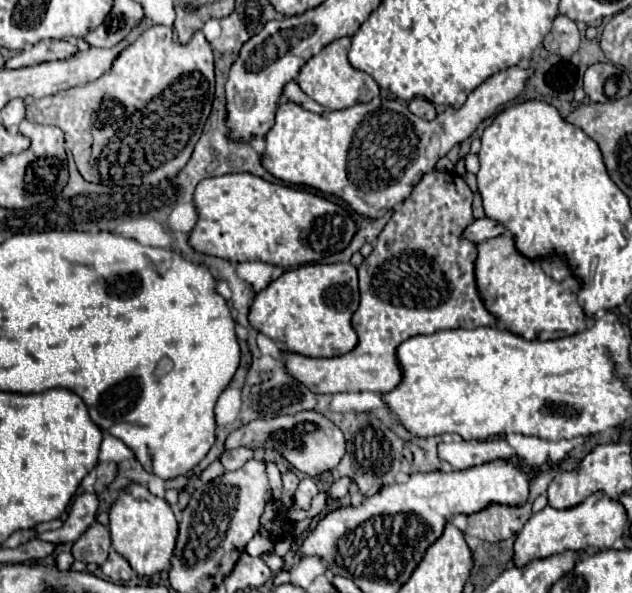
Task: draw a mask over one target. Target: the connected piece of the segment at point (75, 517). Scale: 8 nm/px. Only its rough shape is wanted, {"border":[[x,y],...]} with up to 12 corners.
{"border":[[96,494],[76,496],[60,530],[44,532],[40,540],[76,542],[98,514]]}

